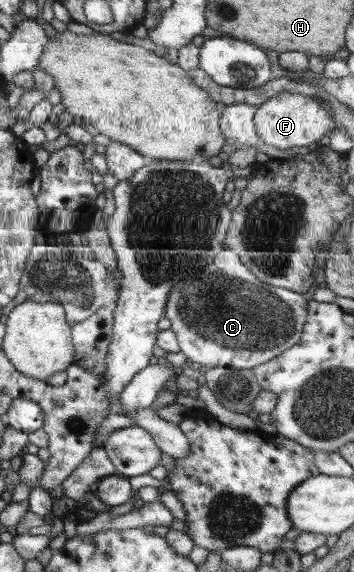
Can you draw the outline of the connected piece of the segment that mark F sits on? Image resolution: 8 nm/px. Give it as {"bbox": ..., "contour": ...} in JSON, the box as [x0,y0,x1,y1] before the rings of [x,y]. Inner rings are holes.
{"bbox":[255,92,335,150],"contour":[[[285,92],[275,94],[256,108],[255,126],[263,145],[287,150],[292,147],[309,147],[309,141],[318,141],[327,129],[334,129],[335,123],[331,123],[327,111],[319,105],[319,101],[313,101],[313,97]]]}

